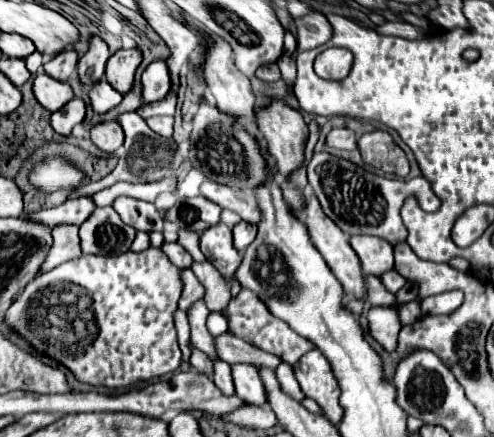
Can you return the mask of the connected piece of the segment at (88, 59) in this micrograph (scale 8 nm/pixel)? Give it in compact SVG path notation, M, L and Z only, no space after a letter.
M92 37L88 53L78 61L78 77L82 85L96 85L102 81L106 71L106 61L110 53L102 39Z

